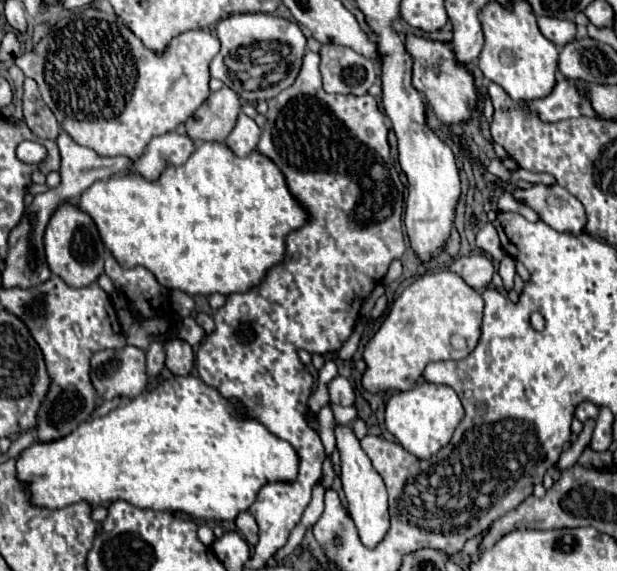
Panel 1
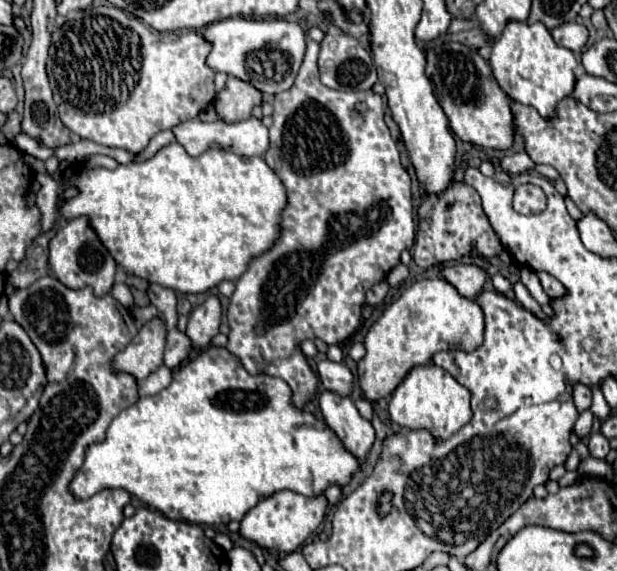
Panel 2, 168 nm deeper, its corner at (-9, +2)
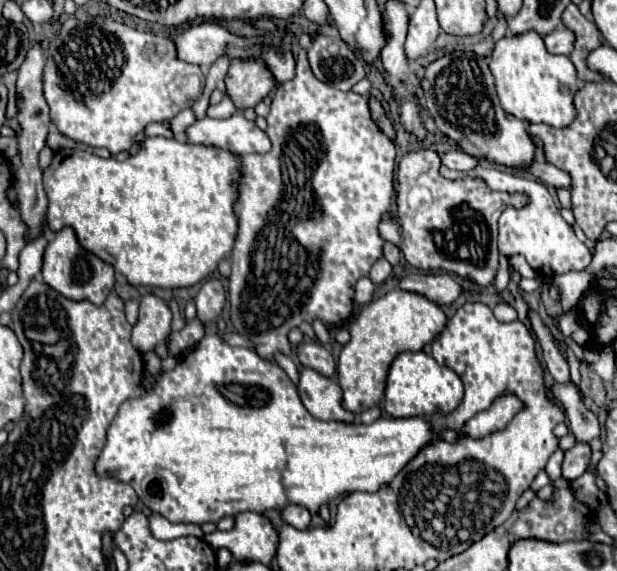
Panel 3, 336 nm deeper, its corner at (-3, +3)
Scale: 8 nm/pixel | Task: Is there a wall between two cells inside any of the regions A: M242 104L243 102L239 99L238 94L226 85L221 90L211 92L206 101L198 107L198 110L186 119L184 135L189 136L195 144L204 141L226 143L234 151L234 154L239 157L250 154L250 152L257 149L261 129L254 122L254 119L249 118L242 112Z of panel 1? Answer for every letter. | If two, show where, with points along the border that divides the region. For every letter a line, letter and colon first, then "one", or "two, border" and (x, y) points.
A: two, border (241, 111), (238, 113), (234, 126), (225, 138), (225, 142)

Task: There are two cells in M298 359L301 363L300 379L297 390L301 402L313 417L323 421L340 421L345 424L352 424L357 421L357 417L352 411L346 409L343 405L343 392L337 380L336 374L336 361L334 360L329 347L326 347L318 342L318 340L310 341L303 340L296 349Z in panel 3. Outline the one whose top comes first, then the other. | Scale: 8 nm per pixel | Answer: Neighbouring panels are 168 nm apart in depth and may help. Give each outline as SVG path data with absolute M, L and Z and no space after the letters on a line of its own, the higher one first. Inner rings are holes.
M303 340L296 349L301 367L307 367L317 371L323 377L332 378L336 374L336 361L329 347L318 342L318 340Z
M300 367L300 379L297 390L301 402L313 417L323 421L340 421L352 424L357 417L343 405L343 392L335 377L327 378L308 369Z

